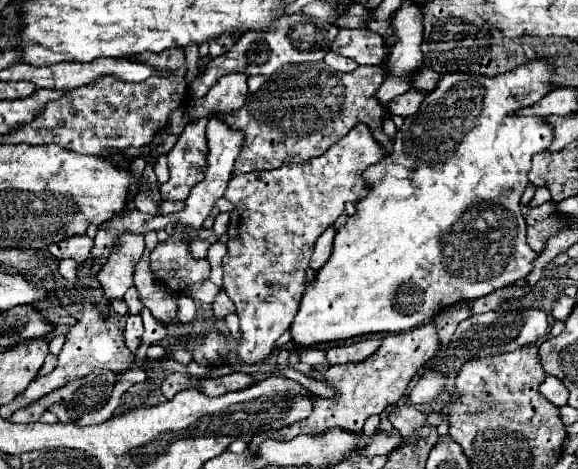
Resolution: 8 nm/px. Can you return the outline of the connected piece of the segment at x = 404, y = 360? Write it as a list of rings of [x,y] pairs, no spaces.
[[[433,321],[427,325],[421,325],[413,331],[407,331],[407,333],[383,335],[381,347],[373,353],[373,357],[365,359],[365,363],[331,365],[327,369],[323,379],[335,387],[335,391],[337,391],[335,399],[319,399],[313,395],[313,413],[307,419],[287,425],[279,431],[255,435],[251,441],[251,449],[257,451],[257,445],[261,441],[265,441],[267,437],[287,441],[301,433],[321,433],[331,427],[345,427],[349,431],[361,431],[363,423],[369,415],[381,413],[387,405],[397,403],[401,399],[411,377],[437,353],[437,349],[439,349],[439,335],[437,335],[437,325]]]

